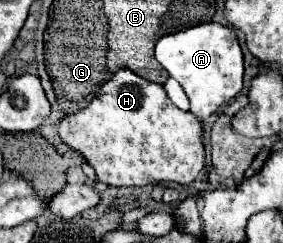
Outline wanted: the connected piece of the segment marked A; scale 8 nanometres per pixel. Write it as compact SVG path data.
M204 22L168 36L156 42L156 60L166 72L176 78L190 98L190 112L200 120L208 120L220 106L228 104L240 90L244 78L242 48L234 28L216 22Z

